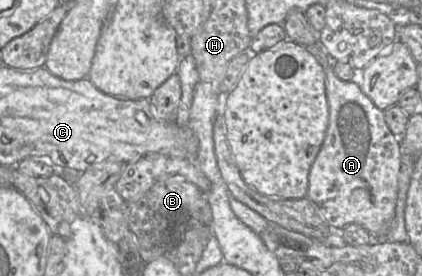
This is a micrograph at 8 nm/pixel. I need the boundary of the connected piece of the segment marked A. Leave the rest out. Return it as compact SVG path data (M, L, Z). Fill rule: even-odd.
M320 34L318 44L307 48L323 67L329 107L325 138L309 172L307 198L317 206L320 215L333 230L342 230L351 223L357 223L366 228L374 239L382 238L395 217L402 162L400 138L386 124L384 111L363 93L356 82L343 81L336 76L326 48L320 42Z

